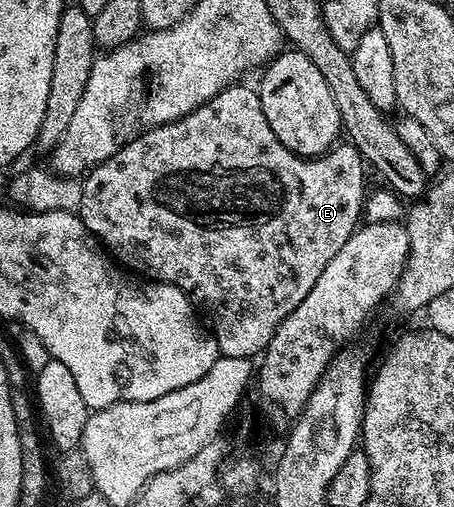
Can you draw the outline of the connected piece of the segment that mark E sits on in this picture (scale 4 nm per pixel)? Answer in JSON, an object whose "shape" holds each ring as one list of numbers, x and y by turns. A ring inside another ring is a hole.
{"shape":[[242,84,229,85,224,91,205,101,199,109,194,109,178,121,156,125,129,138,125,145,121,145,108,159,104,159,104,163,94,166,85,174,80,207,76,212,86,225,86,230,98,238,119,266,143,278,164,281,167,285,180,287,180,291,188,295,190,304,194,306,199,318,213,333,221,356,254,359,266,350,280,323,284,323,284,319,288,319,288,315,292,315,292,311,296,311,296,307,304,303,308,291,316,287,316,279,320,279,324,267,328,267,328,262,336,256,336,251,340,251,340,247,348,243,348,239,358,228,364,213,364,202,368,196,368,188,366,189,368,169,356,146,349,143,335,143,319,157,301,157,300,154,284,147,284,143,276,139,276,131,272,131,268,119,264,119,257,88,250,86,249,89],[330,177,338,181,338,185,330,185]]}

